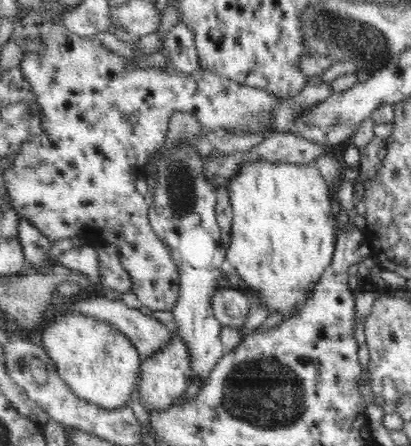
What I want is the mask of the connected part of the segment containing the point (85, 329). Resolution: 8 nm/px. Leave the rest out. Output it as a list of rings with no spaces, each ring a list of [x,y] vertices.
[[[75,311],[68,315],[56,314],[56,317],[49,321],[48,327],[44,327],[39,343],[56,364],[56,373],[79,398],[106,409],[128,405],[136,380],[139,379],[141,360],[135,346],[117,328],[106,321],[99,321]]]

